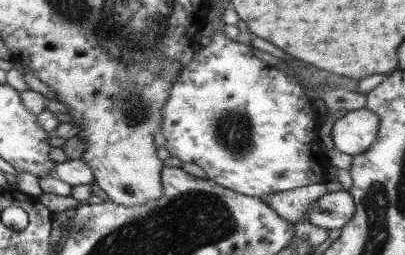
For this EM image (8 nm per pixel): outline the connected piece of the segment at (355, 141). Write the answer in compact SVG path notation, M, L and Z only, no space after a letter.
M362 108L337 119L330 133L338 151L355 156L376 141L378 126L379 117L368 108Z

